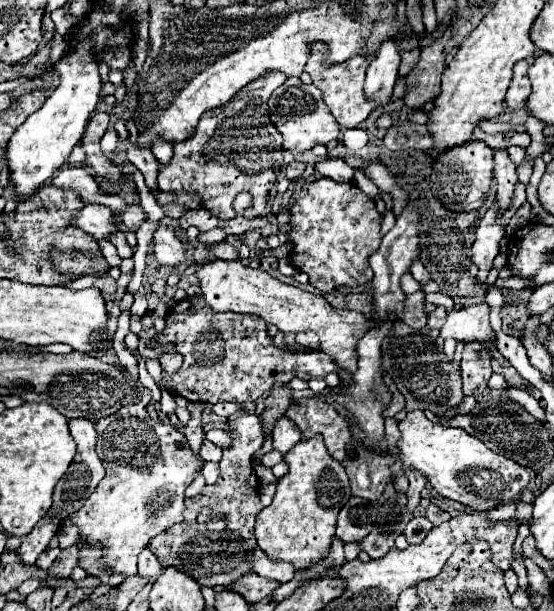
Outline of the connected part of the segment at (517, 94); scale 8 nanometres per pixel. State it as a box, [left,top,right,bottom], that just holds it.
[506,61,532,111]

